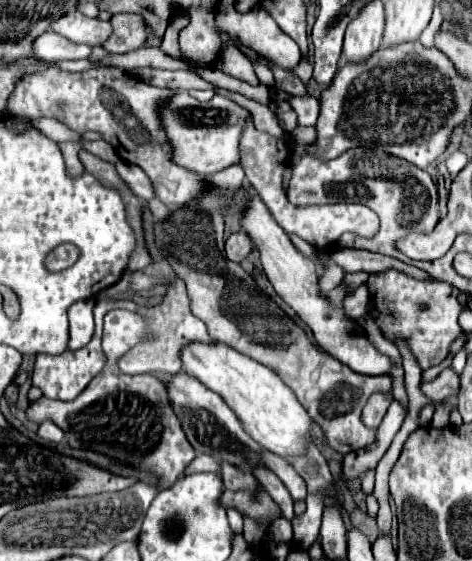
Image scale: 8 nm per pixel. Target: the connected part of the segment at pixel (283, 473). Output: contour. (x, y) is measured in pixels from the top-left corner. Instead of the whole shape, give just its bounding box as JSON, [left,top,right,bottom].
[265,452,307,502]

